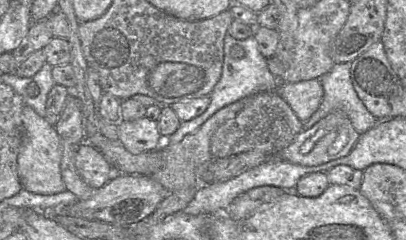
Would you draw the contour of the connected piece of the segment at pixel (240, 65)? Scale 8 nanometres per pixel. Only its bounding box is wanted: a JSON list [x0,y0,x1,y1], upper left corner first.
[164,34,281,143]

